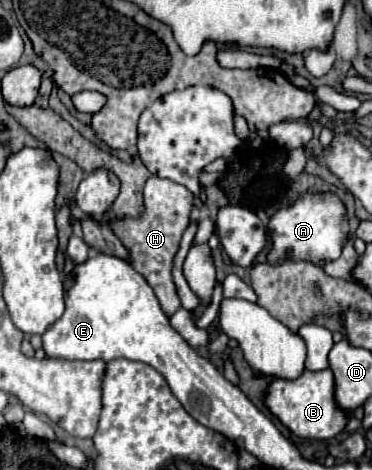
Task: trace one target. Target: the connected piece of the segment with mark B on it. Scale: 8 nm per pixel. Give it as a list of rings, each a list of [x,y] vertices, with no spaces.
[[[331,369],[323,371],[303,371],[301,377],[293,381],[273,379],[267,385],[263,395],[267,409],[297,437],[303,439],[333,439],[343,431],[349,415],[335,405],[333,397],[333,373]]]

